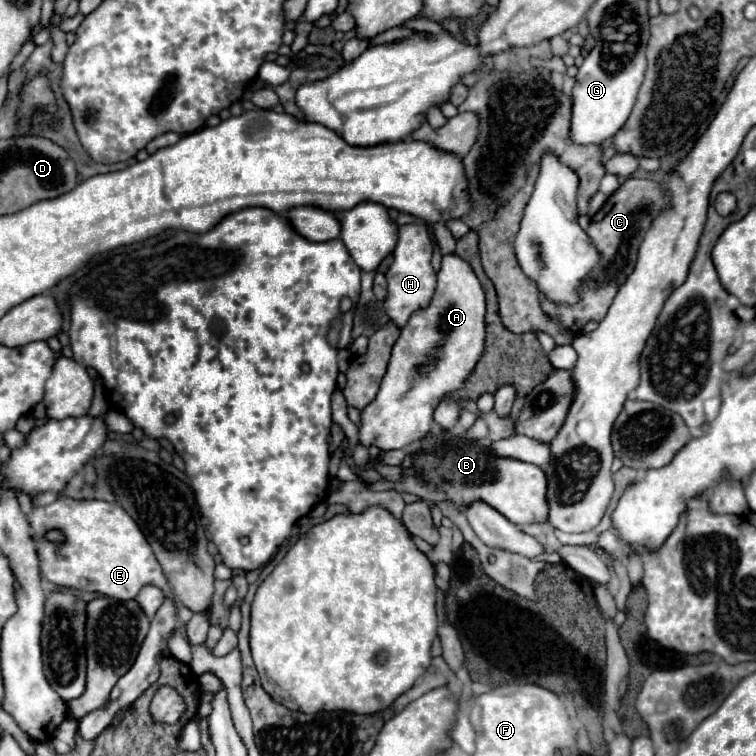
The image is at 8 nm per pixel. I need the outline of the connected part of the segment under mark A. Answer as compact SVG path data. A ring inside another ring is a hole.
M458 254L442 256L438 286L430 304L426 308L416 310L402 328L402 334L392 348L392 358L388 364L388 372L380 384L380 392L376 400L362 410L360 442L364 446L376 444L380 450L406 448L408 444L424 438L430 432L432 414L440 404L440 400L452 396L464 386L466 378L472 374L474 366L484 354L484 340L486 340L484 316L486 316L486 298L482 284L474 274L472 266L466 260L462 260Z

